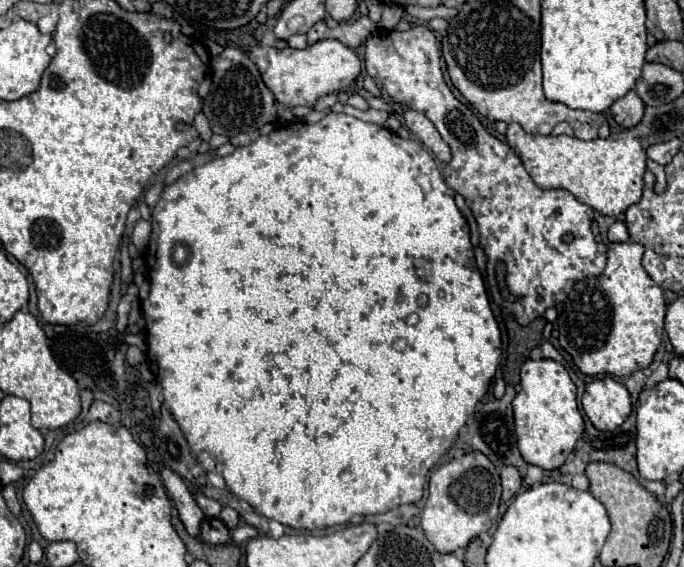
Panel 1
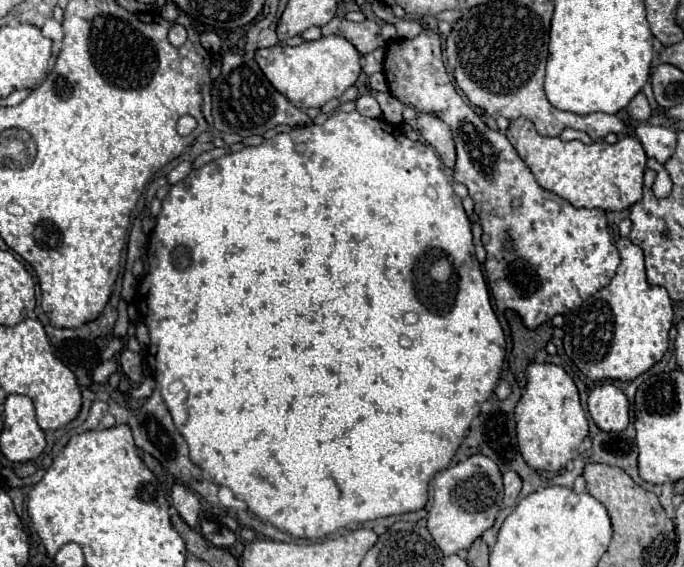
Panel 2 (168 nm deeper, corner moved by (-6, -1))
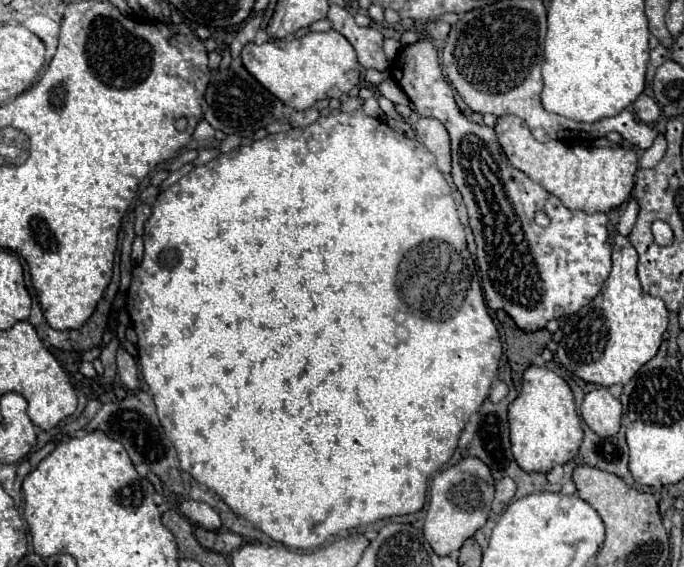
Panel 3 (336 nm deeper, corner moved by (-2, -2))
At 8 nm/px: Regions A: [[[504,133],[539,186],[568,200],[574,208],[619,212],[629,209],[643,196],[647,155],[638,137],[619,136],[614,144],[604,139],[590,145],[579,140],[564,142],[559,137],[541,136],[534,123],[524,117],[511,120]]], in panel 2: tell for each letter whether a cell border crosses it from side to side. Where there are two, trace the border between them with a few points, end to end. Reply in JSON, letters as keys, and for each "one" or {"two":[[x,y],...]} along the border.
{"A":"one"}

